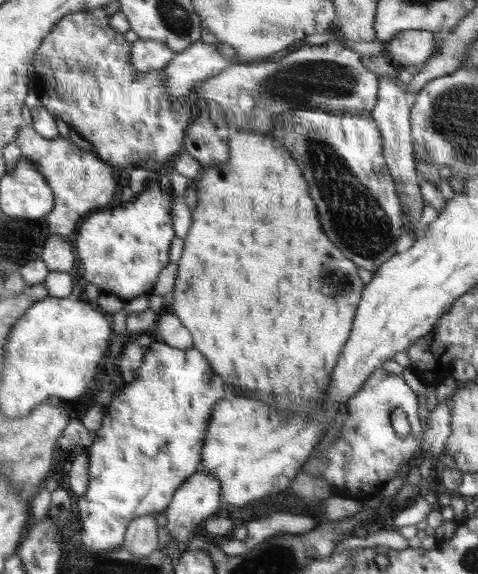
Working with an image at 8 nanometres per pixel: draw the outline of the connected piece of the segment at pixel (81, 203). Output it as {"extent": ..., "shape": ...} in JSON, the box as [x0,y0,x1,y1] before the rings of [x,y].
{"extent":[16,124,120,238],"shape":[[[26,124],[18,130],[16,144],[21,149],[22,157],[35,163],[53,190],[54,208],[46,215],[51,234],[67,238],[83,217],[115,205],[116,194],[120,191],[118,170],[99,159],[92,151],[79,148],[63,136],[47,139]]]}

